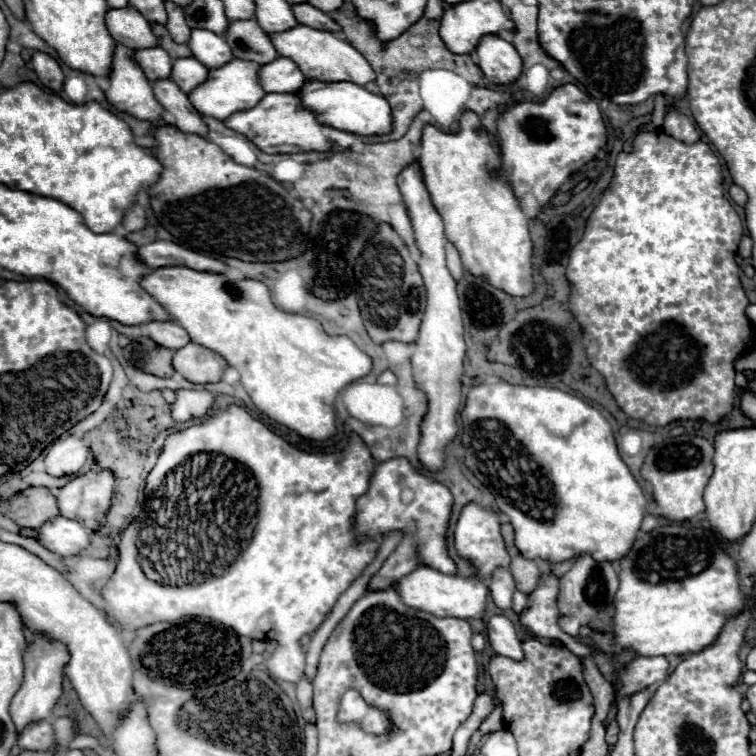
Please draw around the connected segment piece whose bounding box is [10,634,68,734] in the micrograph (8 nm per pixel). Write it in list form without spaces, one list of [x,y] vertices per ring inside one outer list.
[[[36,634],[36,640],[32,646],[24,652],[24,682],[20,690],[14,694],[10,704],[10,716],[16,726],[16,734],[20,734],[28,724],[46,720],[50,716],[50,710],[58,702],[62,694],[62,676],[64,676],[64,664],[68,662],[68,650],[64,644],[56,644],[40,634]]]

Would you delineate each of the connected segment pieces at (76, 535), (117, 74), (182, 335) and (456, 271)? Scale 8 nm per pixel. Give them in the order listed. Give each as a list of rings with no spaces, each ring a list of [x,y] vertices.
[[[56,516],[56,520],[44,524],[38,534],[40,544],[62,558],[76,556],[90,544],[90,532],[80,522],[64,516]]]
[[[118,44],[114,52],[114,64],[110,74],[110,88],[106,98],[120,112],[126,112],[138,120],[158,122],[164,108],[156,100],[152,86],[136,62],[132,48]]]
[[[152,322],[152,324],[144,324],[144,336],[152,338],[156,344],[170,348],[170,350],[178,350],[182,346],[186,346],[190,342],[188,332],[176,324],[176,322]]]
[[[446,244],[446,266],[452,274],[454,280],[460,280],[464,270],[462,270],[462,262],[460,262],[460,254],[456,252],[456,248],[452,244]]]

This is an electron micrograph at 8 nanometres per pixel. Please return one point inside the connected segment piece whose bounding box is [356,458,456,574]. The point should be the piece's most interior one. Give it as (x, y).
(399, 498)

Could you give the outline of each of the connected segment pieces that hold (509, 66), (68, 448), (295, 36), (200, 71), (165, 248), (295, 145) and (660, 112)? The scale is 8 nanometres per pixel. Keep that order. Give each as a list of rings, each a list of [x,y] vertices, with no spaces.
[[[494,34],[480,40],[476,60],[492,84],[512,84],[522,74],[522,60],[516,48]]]
[[[74,436],[58,438],[48,446],[44,466],[50,476],[70,476],[76,474],[88,456],[88,446]]]
[[[298,24],[296,28],[292,28],[288,32],[272,34],[270,38],[272,38],[278,54],[294,60],[300,66],[300,70],[304,72],[304,76],[308,76],[310,80],[320,80],[320,82],[344,82],[346,80],[346,82],[354,82],[358,86],[366,86],[376,80],[376,72],[372,70],[368,60],[352,44],[336,38],[336,34],[332,34],[332,32],[314,30],[304,24]]]
[[[180,58],[174,60],[170,78],[188,94],[208,78],[208,68],[196,58]]]
[[[156,240],[152,244],[140,246],[138,256],[148,268],[186,266],[186,268],[200,270],[200,272],[218,272],[218,274],[228,270],[228,266],[220,259],[202,254],[198,250],[184,248],[170,240]]]
[[[266,94],[258,106],[248,112],[236,112],[224,124],[248,140],[252,140],[266,154],[296,154],[296,152],[328,152],[332,140],[324,132],[324,124],[316,112],[302,108],[302,102],[294,94]]]
[[[657,94],[655,96],[654,111],[652,113],[652,123],[656,129],[662,127],[664,112],[666,112],[666,98],[664,98],[664,94]]]

